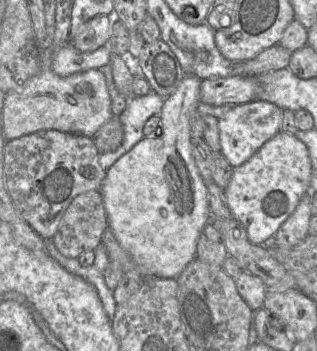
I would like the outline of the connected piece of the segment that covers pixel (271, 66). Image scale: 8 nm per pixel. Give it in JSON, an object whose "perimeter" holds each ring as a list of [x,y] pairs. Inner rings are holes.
{"perimeter":[[[279,44],[262,51],[254,58],[244,62],[231,62],[233,76],[259,76],[280,70],[289,65],[292,52]]]}

